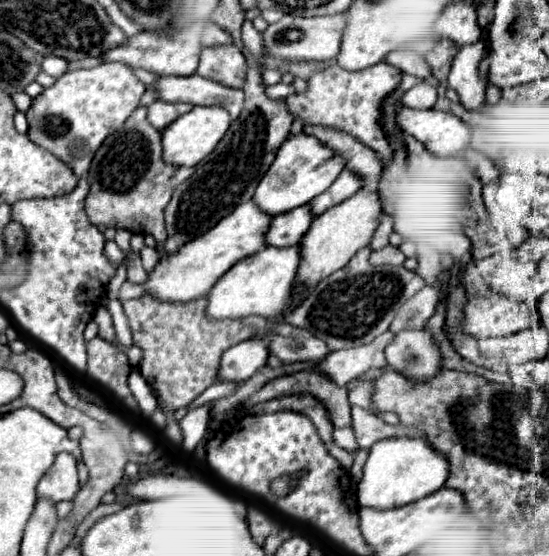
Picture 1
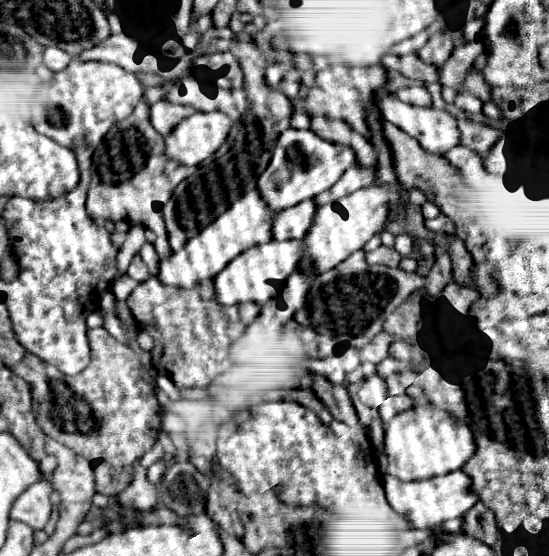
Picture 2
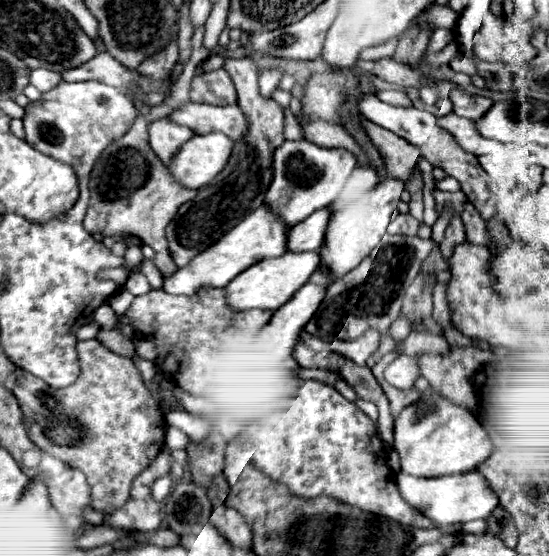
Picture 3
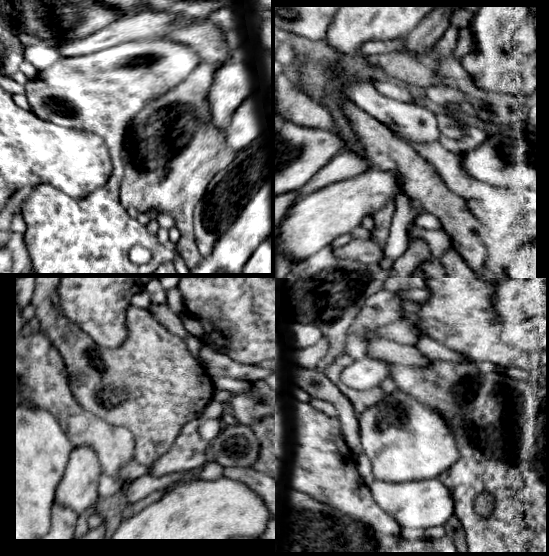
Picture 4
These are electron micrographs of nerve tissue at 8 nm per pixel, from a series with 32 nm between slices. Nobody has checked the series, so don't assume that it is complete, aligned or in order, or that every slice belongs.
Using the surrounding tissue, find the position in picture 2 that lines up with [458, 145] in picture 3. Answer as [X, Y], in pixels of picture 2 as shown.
[458, 181]

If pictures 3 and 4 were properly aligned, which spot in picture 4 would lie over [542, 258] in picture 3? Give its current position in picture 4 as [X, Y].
[541, 292]

